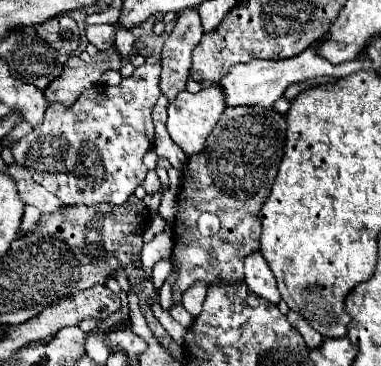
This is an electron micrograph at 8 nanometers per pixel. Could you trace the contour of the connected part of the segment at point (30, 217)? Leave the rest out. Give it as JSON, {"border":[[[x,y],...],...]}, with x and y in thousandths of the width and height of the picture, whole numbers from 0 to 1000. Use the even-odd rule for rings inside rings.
{"border":[[[66,560],[66,582],[55,598],[55,642],[87,637],[102,620],[102,604],[108,604],[108,577],[81,560]]]}

